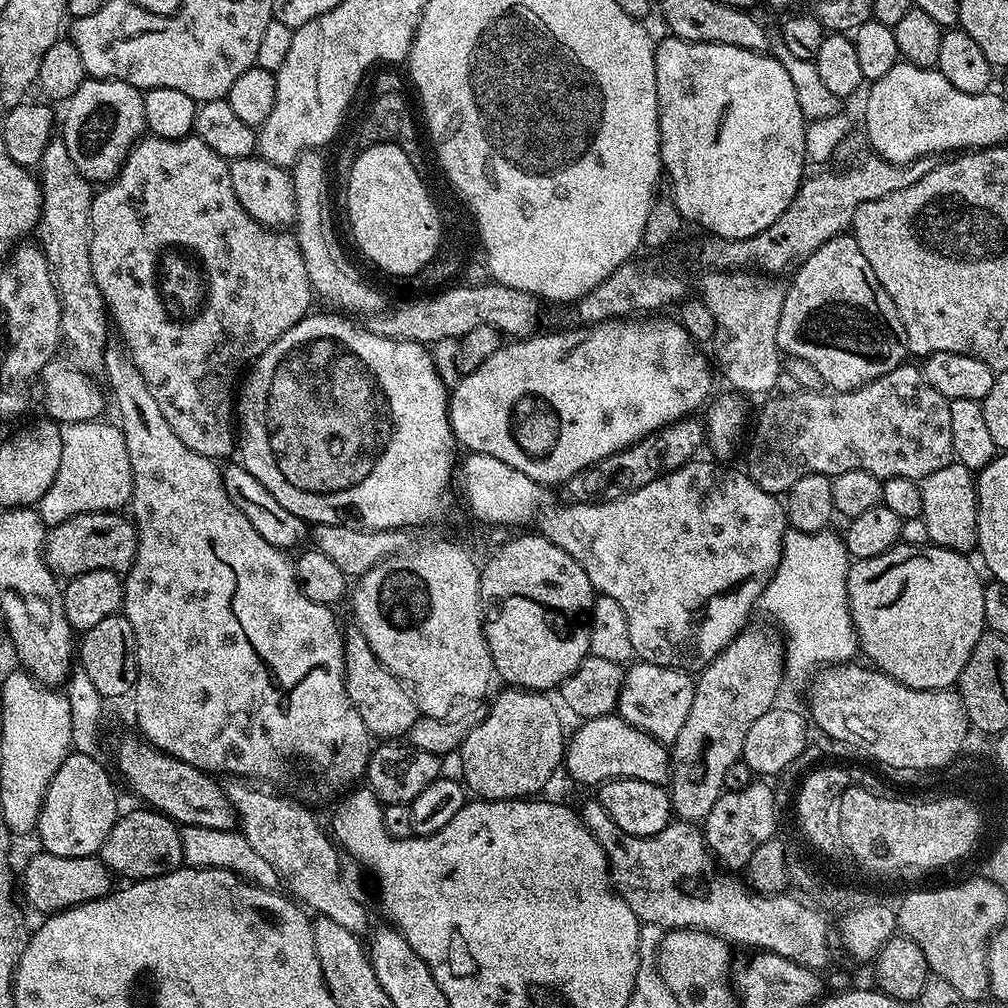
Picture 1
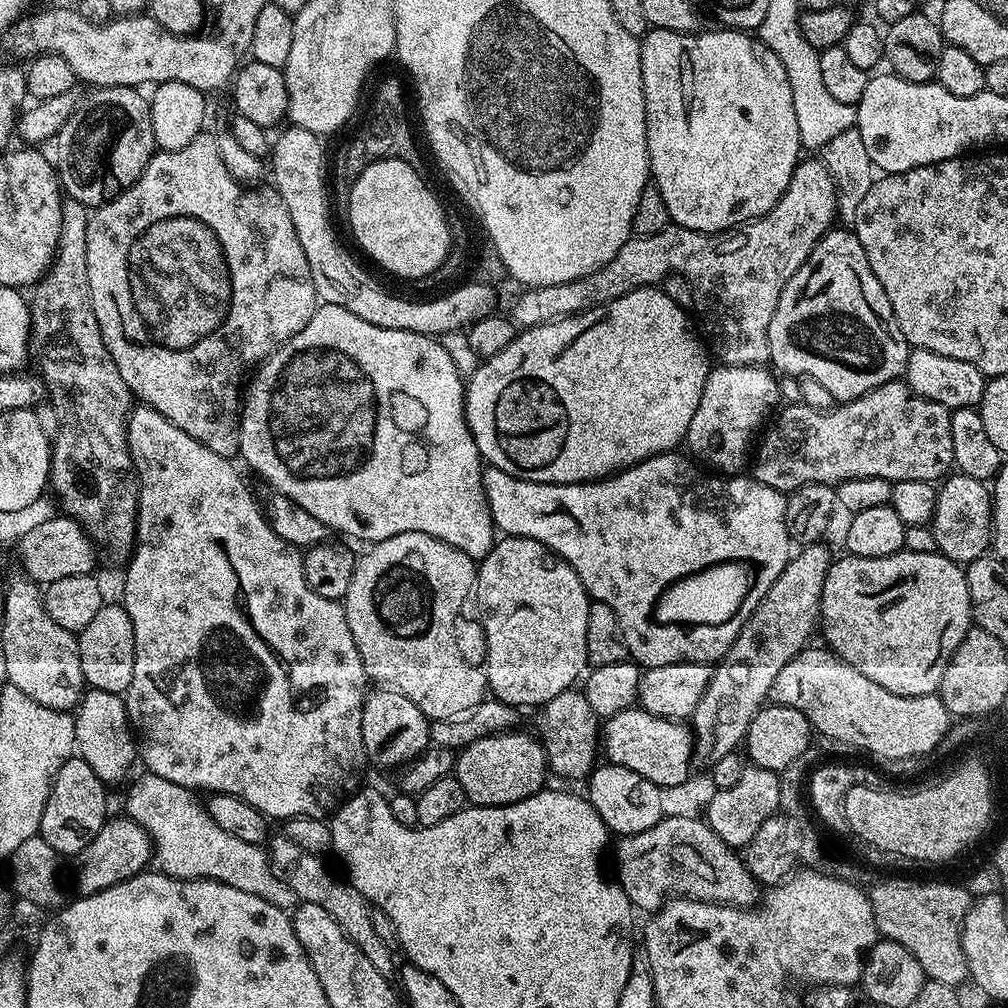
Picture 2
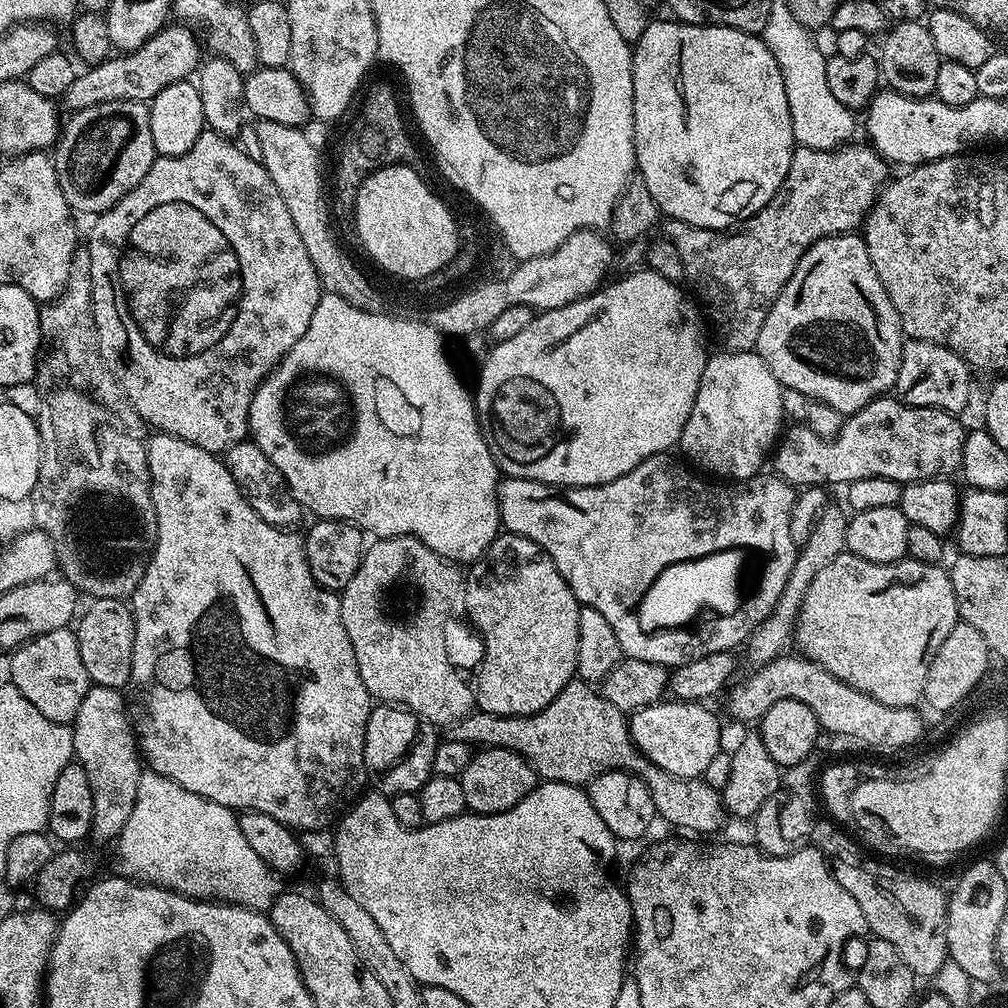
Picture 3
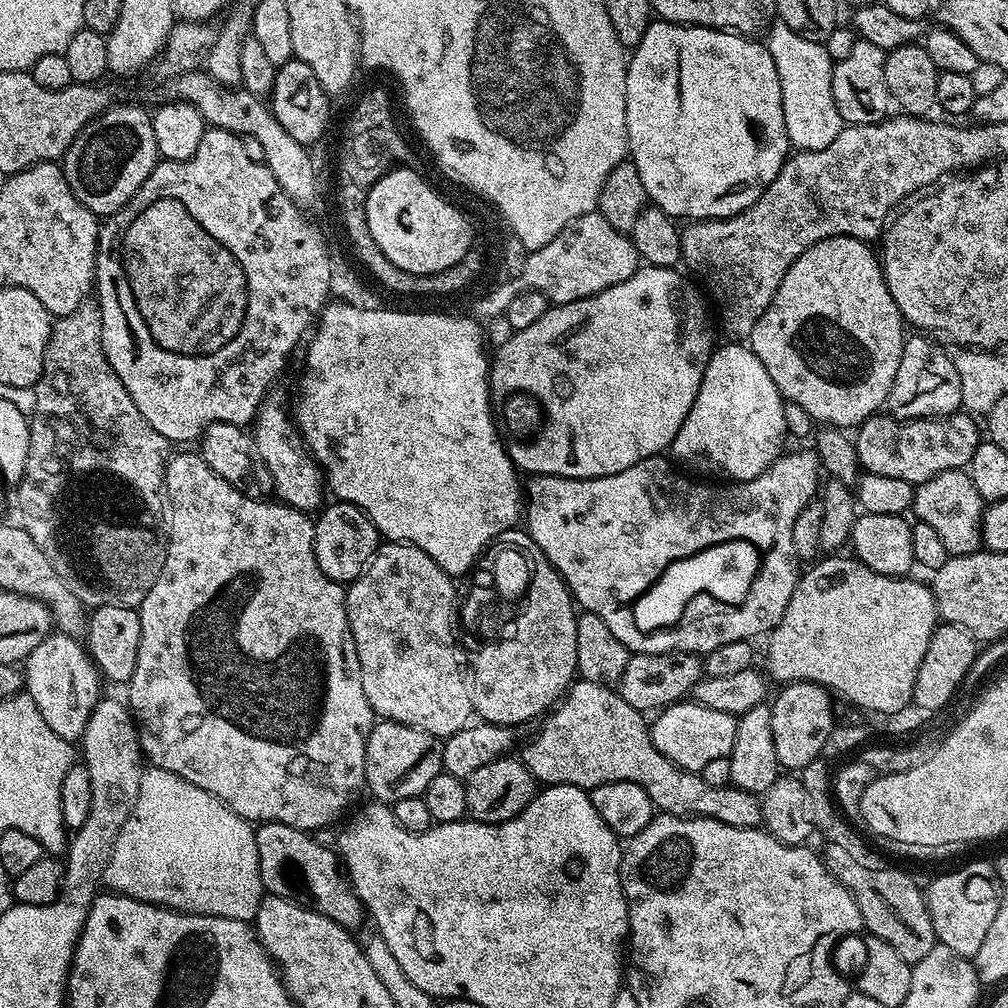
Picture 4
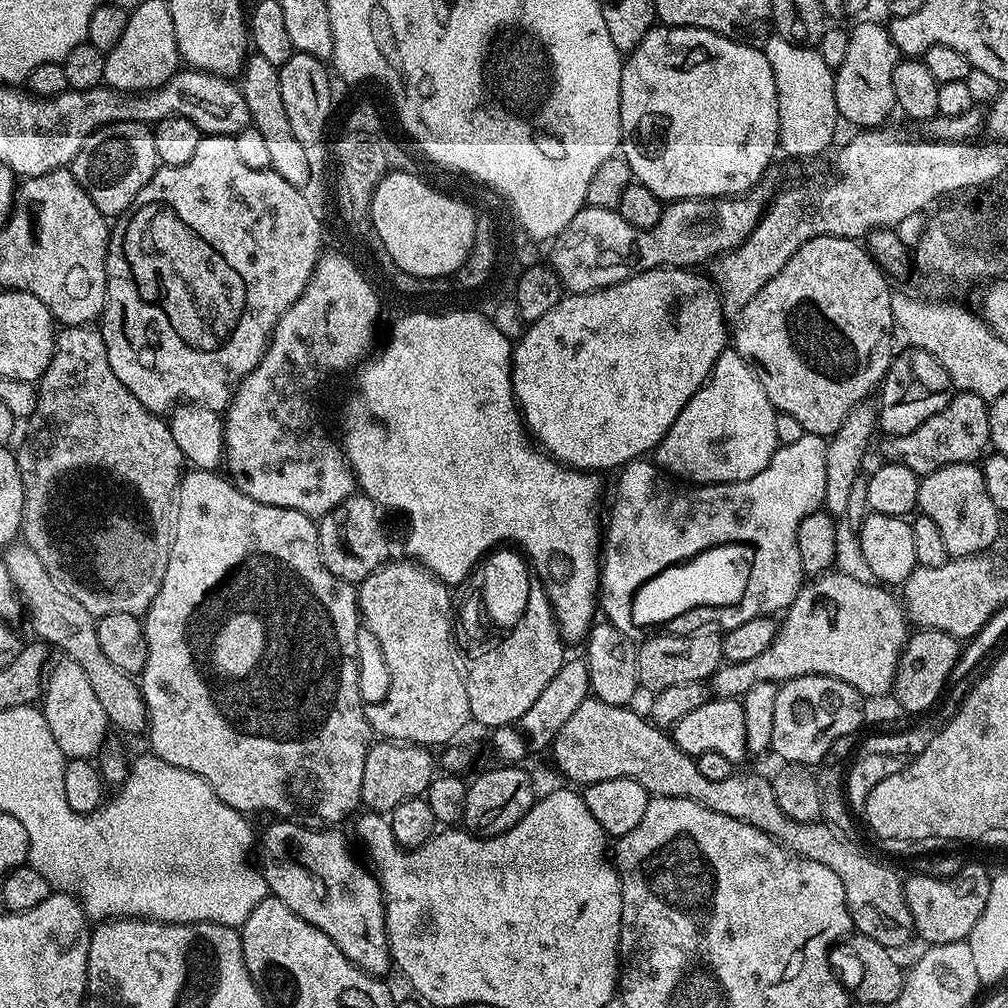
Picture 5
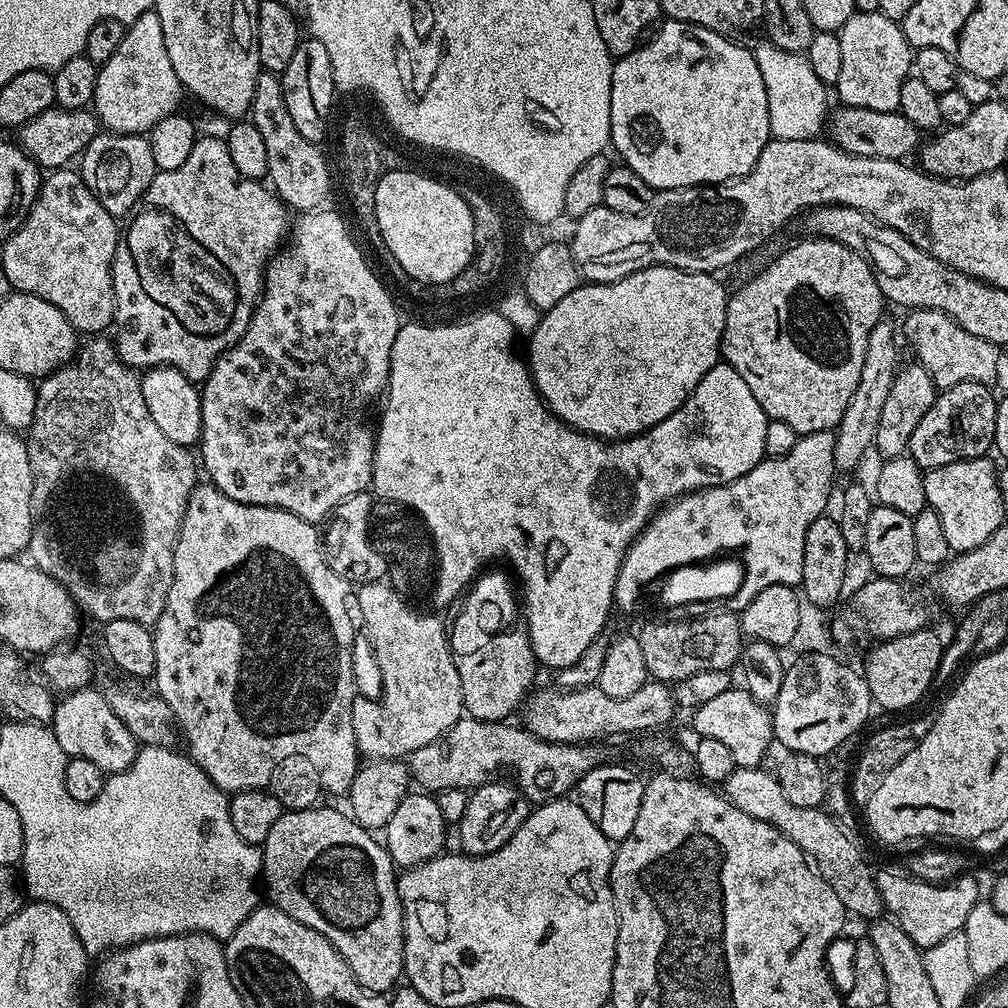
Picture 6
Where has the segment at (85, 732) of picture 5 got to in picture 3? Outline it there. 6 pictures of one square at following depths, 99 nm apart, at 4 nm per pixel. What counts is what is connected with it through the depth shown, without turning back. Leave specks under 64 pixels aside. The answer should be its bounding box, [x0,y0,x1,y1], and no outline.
[10,627,90,725]

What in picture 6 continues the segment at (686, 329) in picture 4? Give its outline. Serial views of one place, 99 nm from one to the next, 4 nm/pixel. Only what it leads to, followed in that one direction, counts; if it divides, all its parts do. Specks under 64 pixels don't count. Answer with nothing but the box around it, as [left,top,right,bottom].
[526,266,729,442]

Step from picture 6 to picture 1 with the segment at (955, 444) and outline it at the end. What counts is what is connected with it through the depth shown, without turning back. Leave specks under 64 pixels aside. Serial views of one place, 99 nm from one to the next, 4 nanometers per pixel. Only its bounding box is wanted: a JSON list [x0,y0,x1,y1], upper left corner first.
[746,362,954,497]

